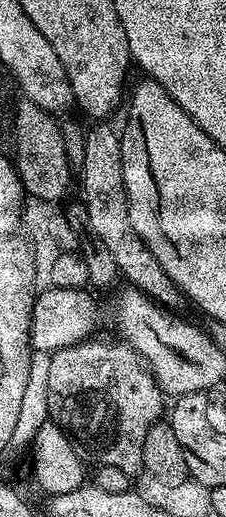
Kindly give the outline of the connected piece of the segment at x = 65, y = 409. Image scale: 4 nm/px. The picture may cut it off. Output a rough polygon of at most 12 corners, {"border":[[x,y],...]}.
{"border":[[130,345],[51,354],[80,462],[135,475],[165,394]]}

